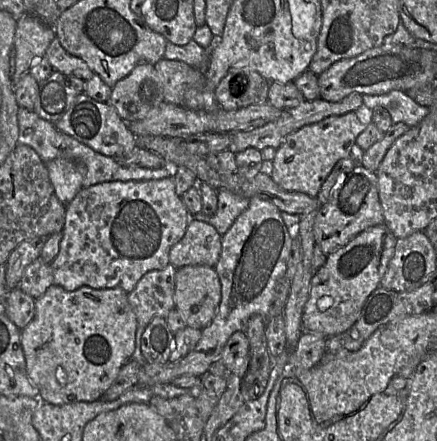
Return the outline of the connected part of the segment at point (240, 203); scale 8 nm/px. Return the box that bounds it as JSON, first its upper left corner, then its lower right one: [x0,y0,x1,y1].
[190,189,249,236]

